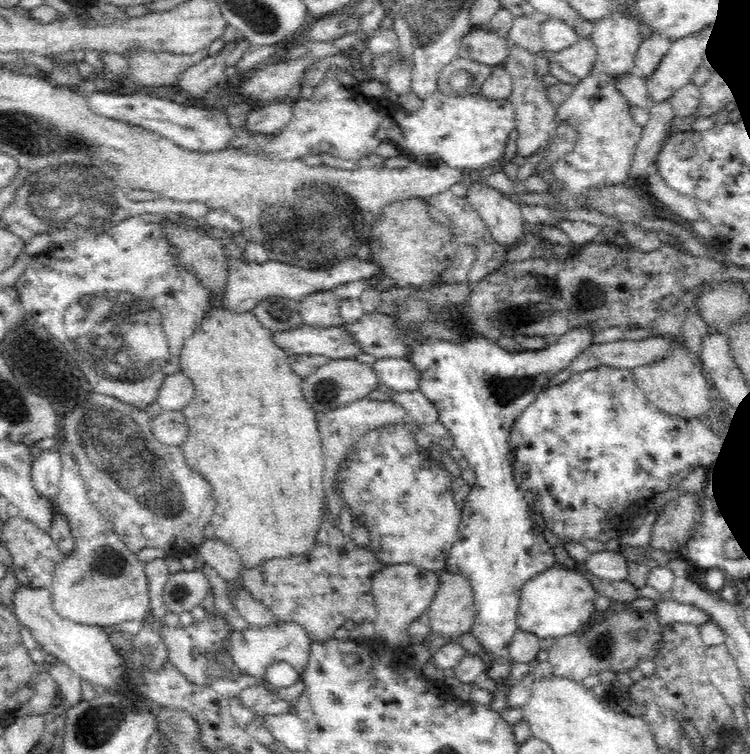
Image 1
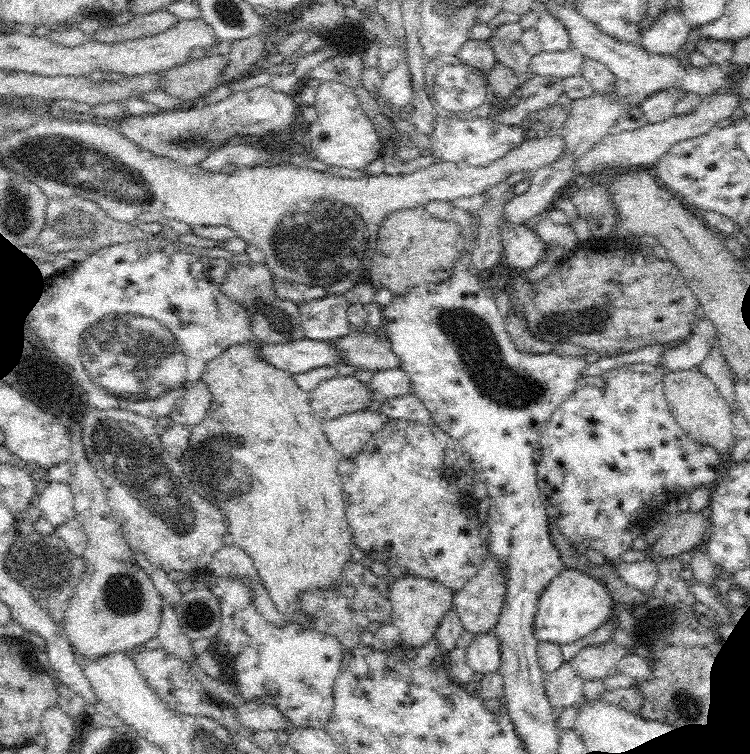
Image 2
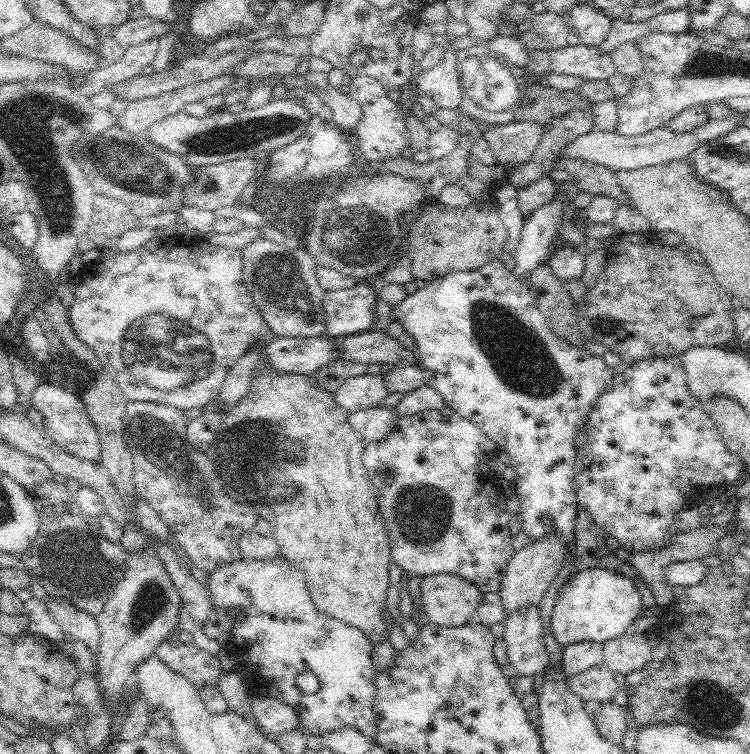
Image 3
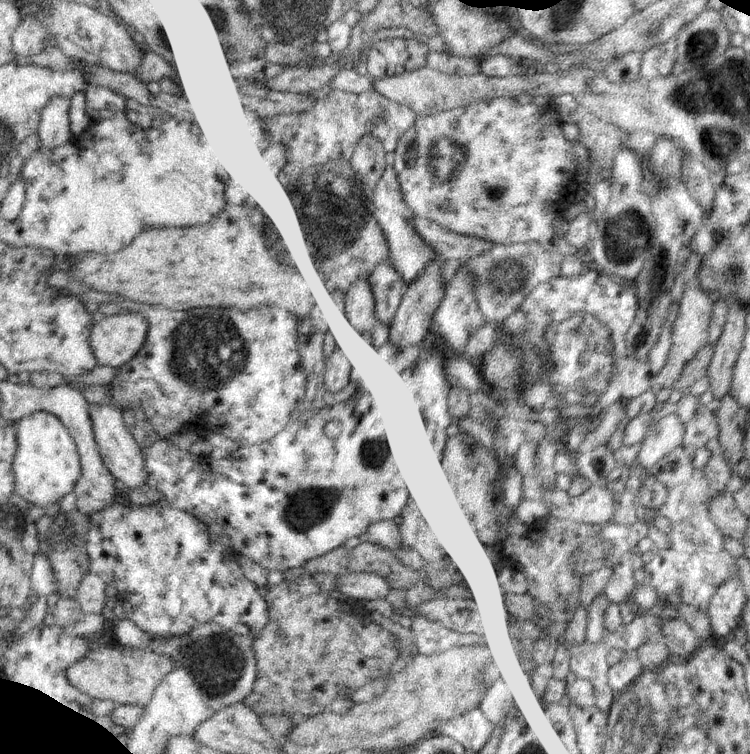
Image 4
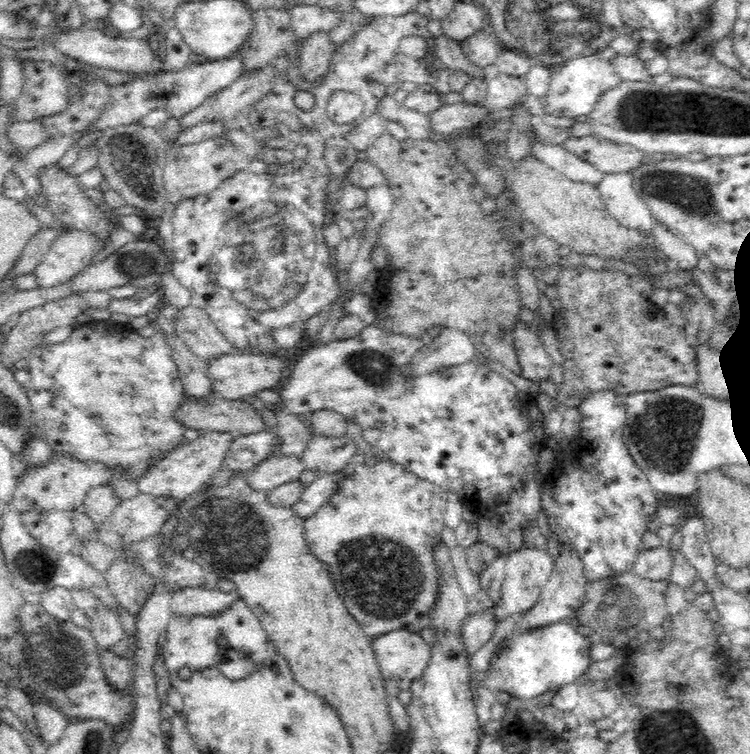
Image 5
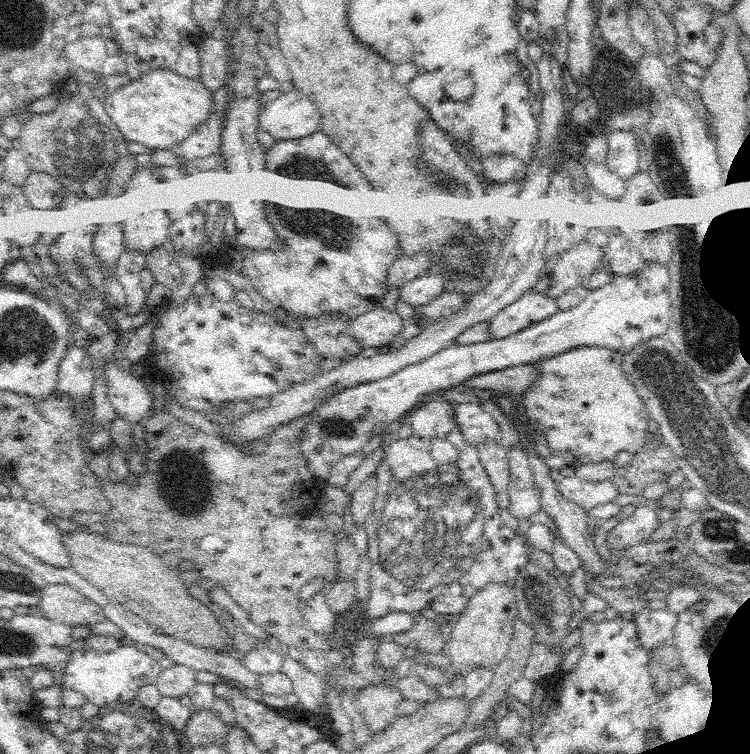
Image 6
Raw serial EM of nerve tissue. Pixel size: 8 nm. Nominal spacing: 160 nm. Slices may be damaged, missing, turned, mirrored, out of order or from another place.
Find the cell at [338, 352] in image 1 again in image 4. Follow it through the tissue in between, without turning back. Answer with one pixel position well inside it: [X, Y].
[408, 252]

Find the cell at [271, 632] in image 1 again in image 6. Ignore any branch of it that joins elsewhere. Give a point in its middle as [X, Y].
[467, 19]

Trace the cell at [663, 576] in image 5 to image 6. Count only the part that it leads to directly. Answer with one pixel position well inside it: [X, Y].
[42, 190]

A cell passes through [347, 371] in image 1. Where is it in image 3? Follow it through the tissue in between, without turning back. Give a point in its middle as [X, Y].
[365, 392]

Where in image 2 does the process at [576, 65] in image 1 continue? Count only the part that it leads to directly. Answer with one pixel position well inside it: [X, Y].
[567, 64]

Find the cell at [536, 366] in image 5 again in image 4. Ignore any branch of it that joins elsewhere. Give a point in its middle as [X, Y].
[358, 586]

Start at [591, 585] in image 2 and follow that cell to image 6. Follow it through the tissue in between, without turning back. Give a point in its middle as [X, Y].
[156, 113]

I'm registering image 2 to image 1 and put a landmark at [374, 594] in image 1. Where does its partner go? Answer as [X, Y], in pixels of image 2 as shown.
[398, 606]

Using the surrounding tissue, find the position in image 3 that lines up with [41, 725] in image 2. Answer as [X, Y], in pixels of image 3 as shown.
[77, 718]

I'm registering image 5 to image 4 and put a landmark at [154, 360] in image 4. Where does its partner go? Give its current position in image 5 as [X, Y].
[418, 613]

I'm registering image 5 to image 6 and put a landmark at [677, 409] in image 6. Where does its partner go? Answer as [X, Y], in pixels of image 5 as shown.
[0, 391]

